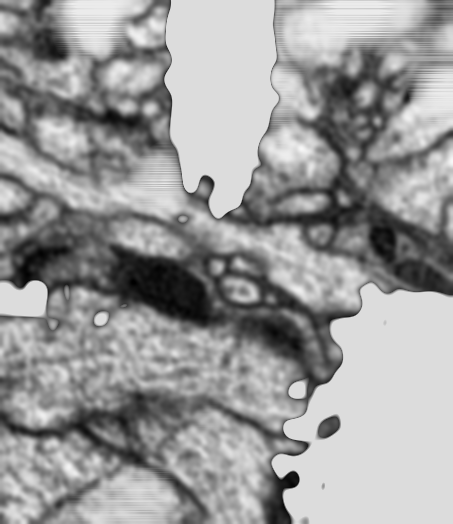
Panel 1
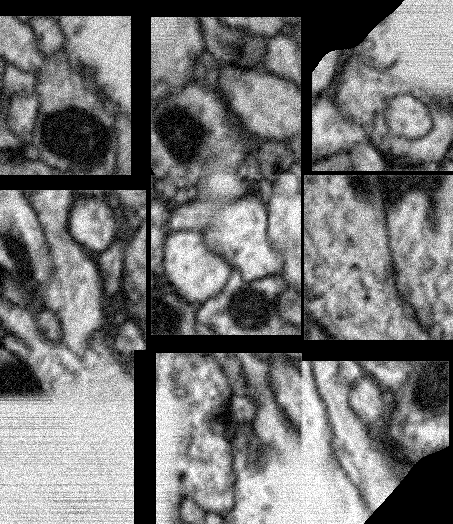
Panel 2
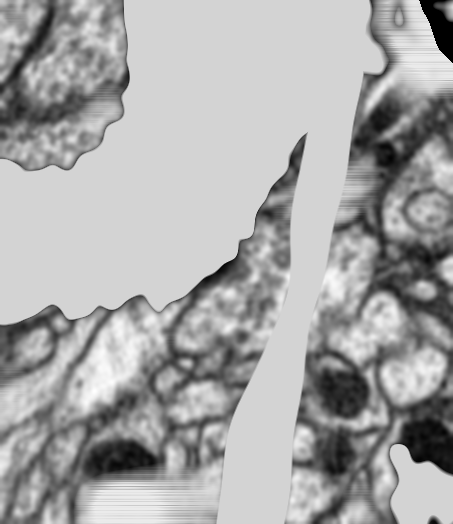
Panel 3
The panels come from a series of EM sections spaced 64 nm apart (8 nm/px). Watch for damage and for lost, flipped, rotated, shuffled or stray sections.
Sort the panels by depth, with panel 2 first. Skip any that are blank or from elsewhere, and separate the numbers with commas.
2, 3, 1

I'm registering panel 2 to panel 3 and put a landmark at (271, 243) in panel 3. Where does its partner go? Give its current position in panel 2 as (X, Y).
(195, 381)

